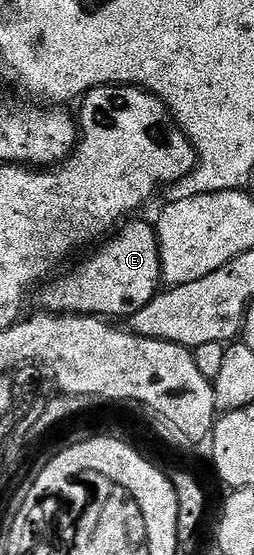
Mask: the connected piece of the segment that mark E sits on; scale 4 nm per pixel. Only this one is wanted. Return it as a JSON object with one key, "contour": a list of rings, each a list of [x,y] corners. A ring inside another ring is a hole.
{"contour":[[[128,219],[99,246],[89,261],[69,273],[61,272],[39,286],[40,309],[53,315],[95,315],[101,319],[132,317],[161,288],[160,244],[153,222]]]}

